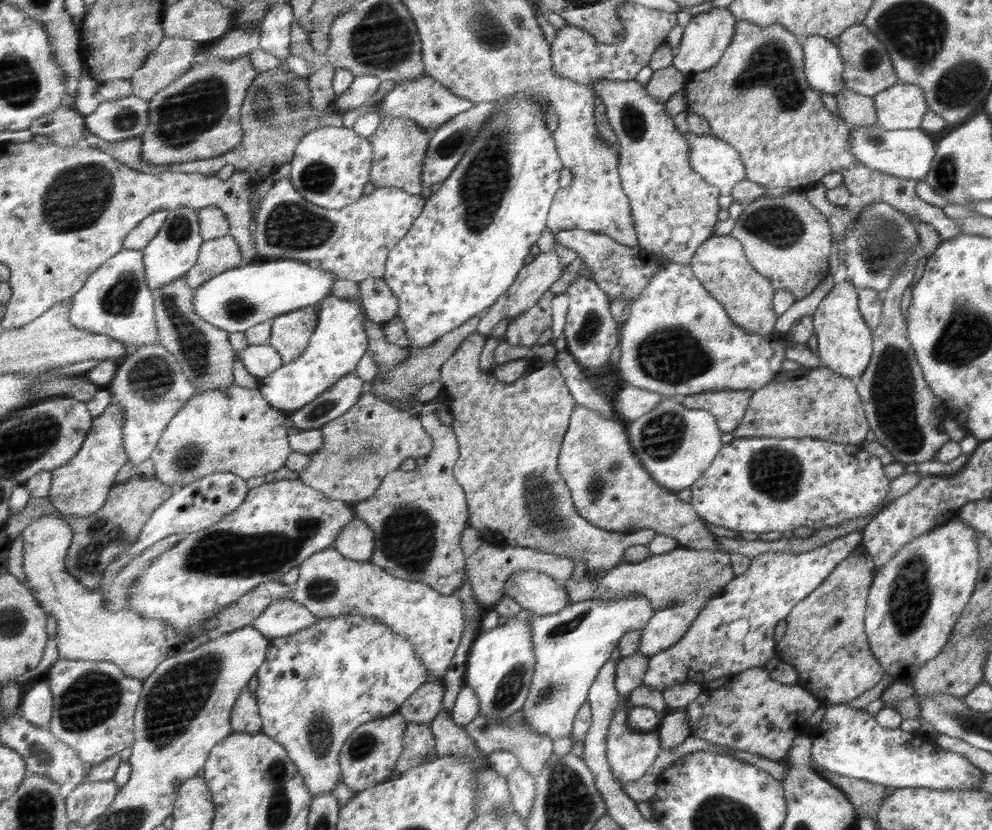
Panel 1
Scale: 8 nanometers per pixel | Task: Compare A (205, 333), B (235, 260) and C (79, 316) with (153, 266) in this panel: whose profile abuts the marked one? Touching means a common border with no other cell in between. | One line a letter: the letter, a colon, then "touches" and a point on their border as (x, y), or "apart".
A: touches (167, 283)
B: touches (197, 260)
C: touches (146, 271)

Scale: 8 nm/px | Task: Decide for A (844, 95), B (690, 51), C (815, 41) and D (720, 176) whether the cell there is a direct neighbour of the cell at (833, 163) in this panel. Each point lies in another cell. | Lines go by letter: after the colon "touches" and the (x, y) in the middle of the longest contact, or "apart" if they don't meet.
A: touches (845, 120)
B: touches (722, 54)
C: touches (805, 62)
D: touches (735, 149)

